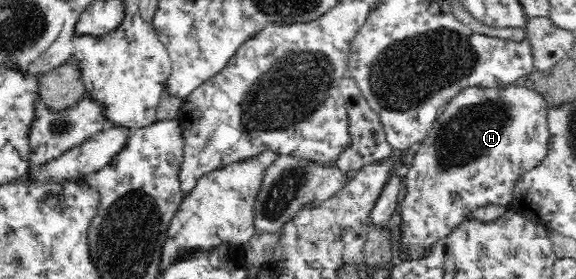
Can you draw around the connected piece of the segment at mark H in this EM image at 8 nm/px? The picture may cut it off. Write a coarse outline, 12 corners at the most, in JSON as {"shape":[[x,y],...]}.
{"shape":[[466,88],[406,176],[424,256],[546,157],[541,90]]}

